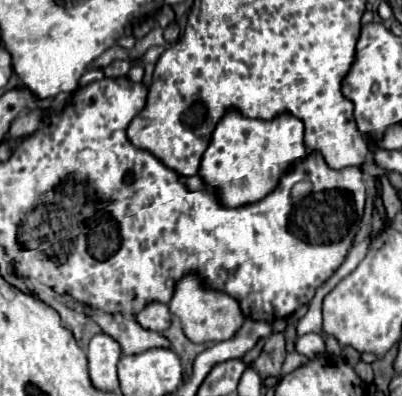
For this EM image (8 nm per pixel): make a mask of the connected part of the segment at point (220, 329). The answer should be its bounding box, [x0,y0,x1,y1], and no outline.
[169,274,243,344]

